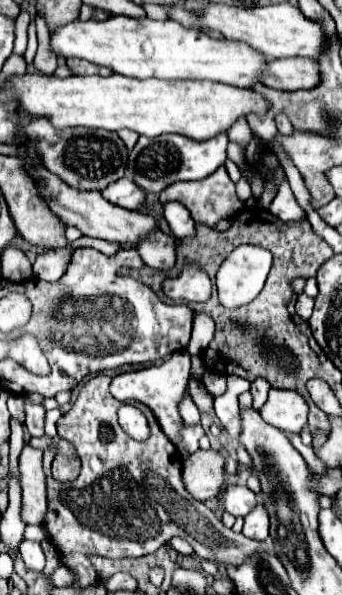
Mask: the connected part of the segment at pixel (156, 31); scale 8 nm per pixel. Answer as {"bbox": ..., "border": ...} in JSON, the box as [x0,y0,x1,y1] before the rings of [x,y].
{"bbox":[49,16,267,88],"border":[[[111,16],[109,20],[73,20],[55,28],[49,36],[49,50],[57,58],[85,58],[107,66],[129,78],[191,78],[211,80],[229,86],[251,88],[259,80],[267,58],[247,44],[231,40],[211,40],[205,32],[183,28],[173,20],[149,20]]]}

